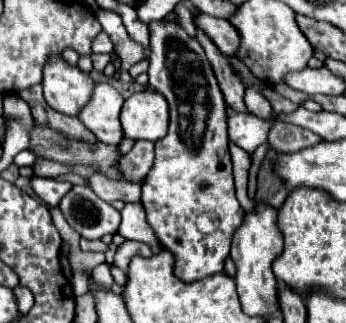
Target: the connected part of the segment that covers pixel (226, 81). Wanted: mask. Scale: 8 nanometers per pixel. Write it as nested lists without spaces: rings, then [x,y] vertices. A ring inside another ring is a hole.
[[[198,29],[196,33],[196,39],[200,41],[200,45],[204,47],[206,51],[206,57],[214,69],[214,75],[220,83],[220,89],[222,89],[222,95],[226,99],[226,105],[232,107],[232,111],[246,111],[244,107],[244,85],[242,81],[238,79],[238,75],[234,73],[232,65],[230,65],[230,59],[212,43],[212,39],[208,39],[208,35],[204,35],[204,31]]]

